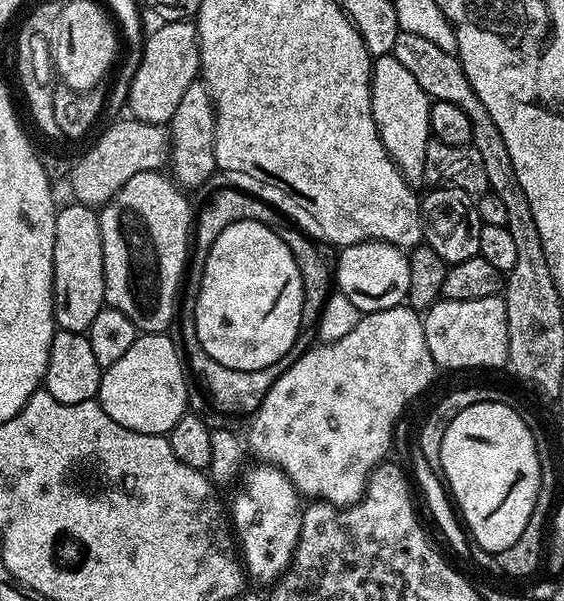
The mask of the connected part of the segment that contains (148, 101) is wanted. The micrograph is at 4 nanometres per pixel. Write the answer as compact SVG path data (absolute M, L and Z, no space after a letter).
M168 20L158 25L155 33L142 43L137 72L129 86L126 107L134 119L150 124L166 125L177 114L185 90L196 83L199 71L199 34L194 23L187 20Z

